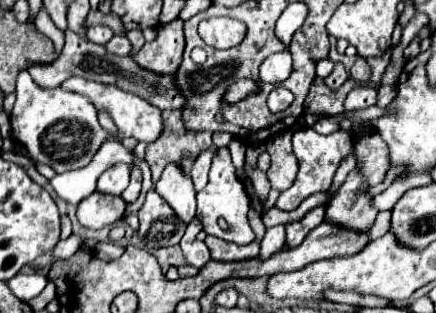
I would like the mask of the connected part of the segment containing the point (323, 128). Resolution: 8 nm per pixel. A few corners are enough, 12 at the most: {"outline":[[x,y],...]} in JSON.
{"outline":[[345,116],[325,117],[312,127],[322,135],[339,129]]}

